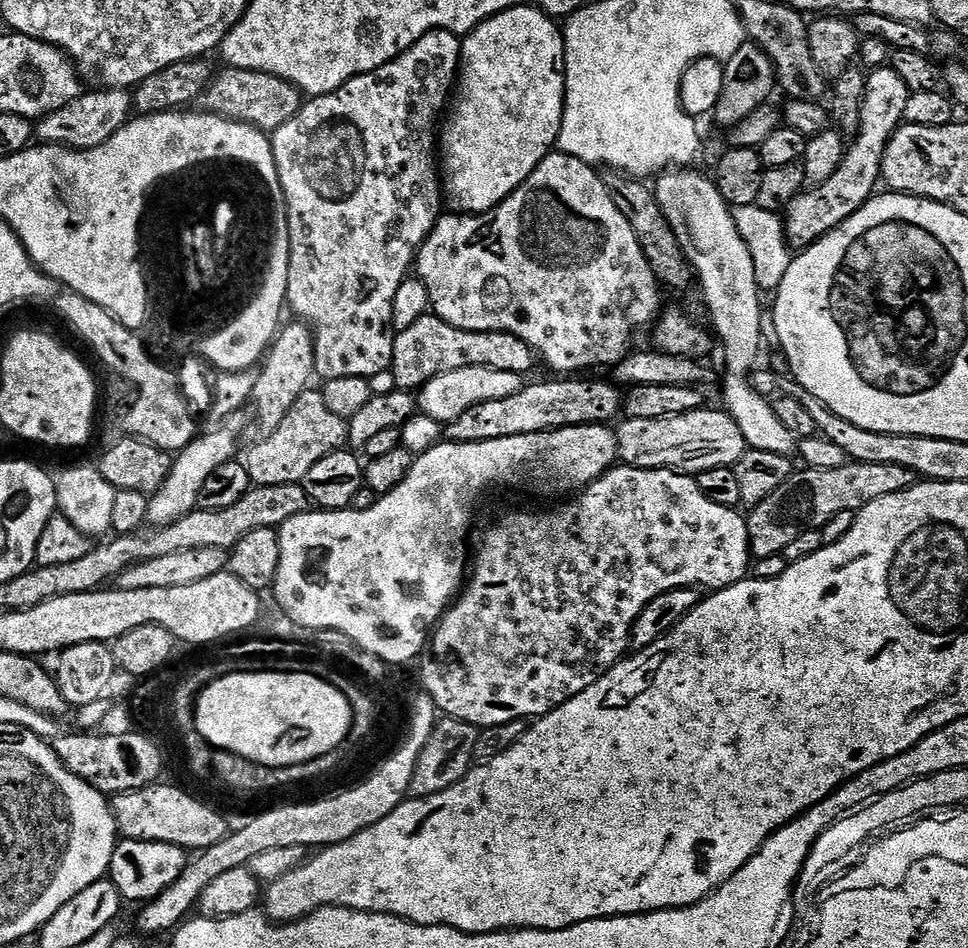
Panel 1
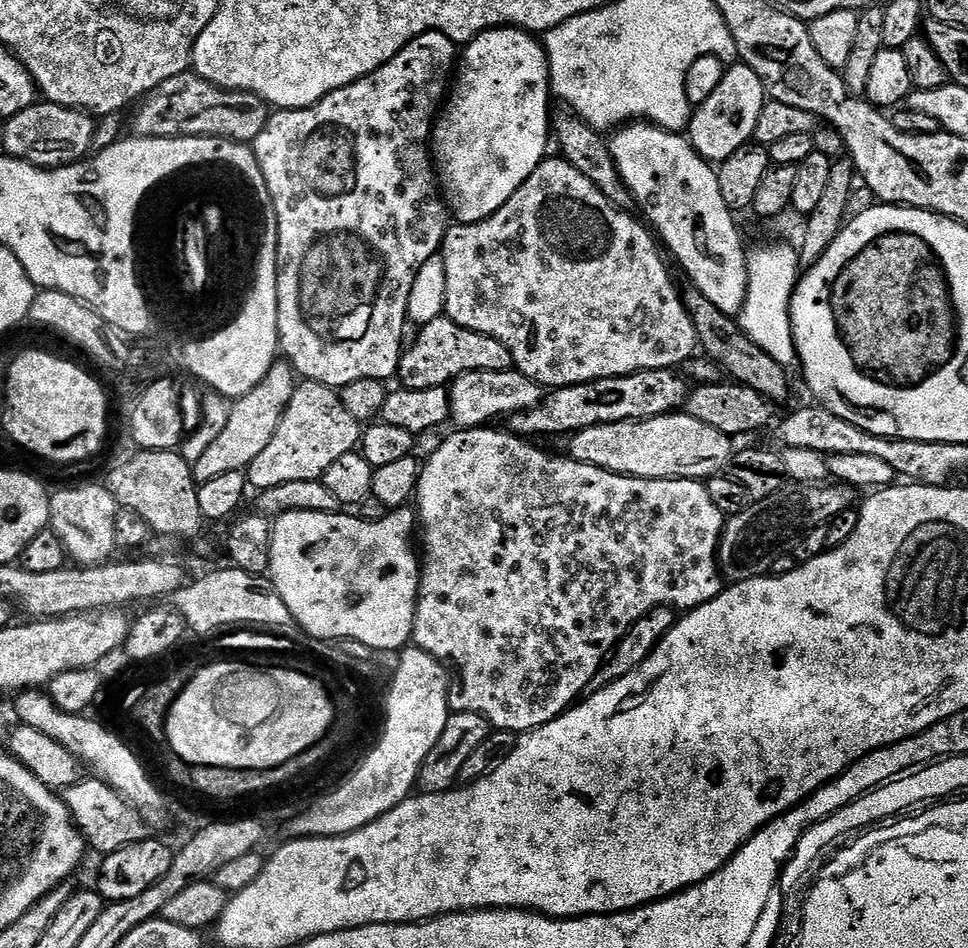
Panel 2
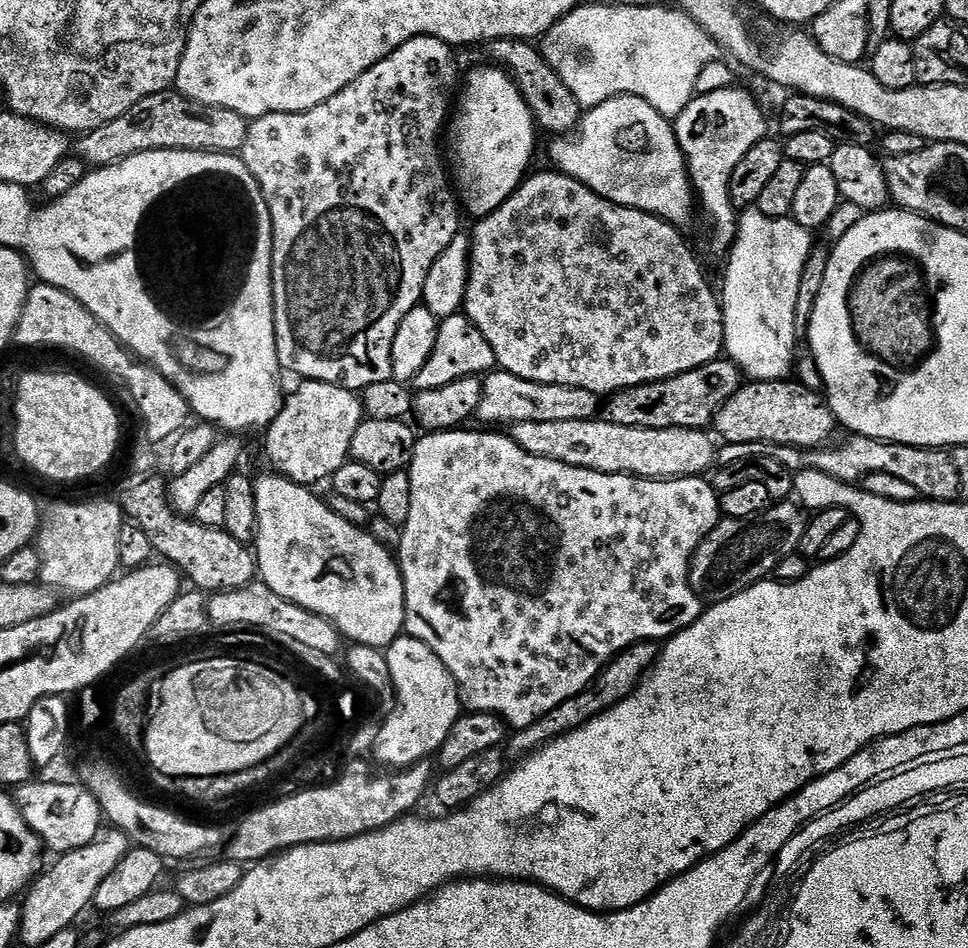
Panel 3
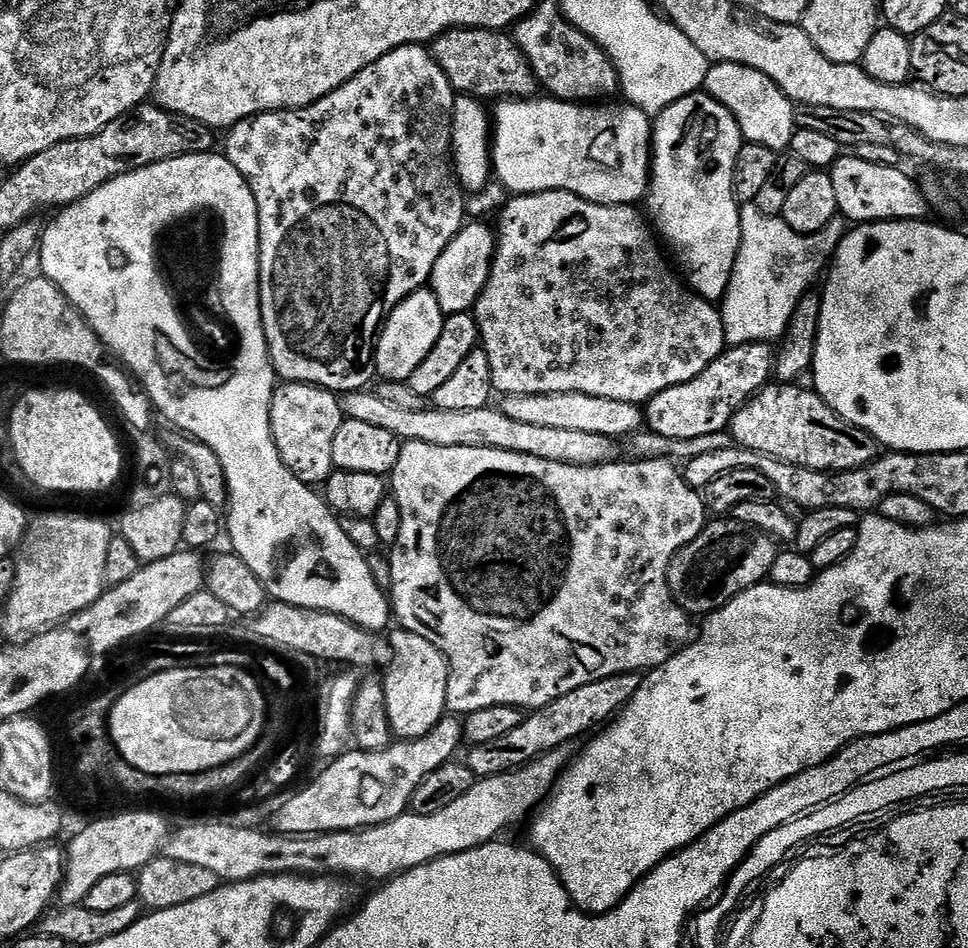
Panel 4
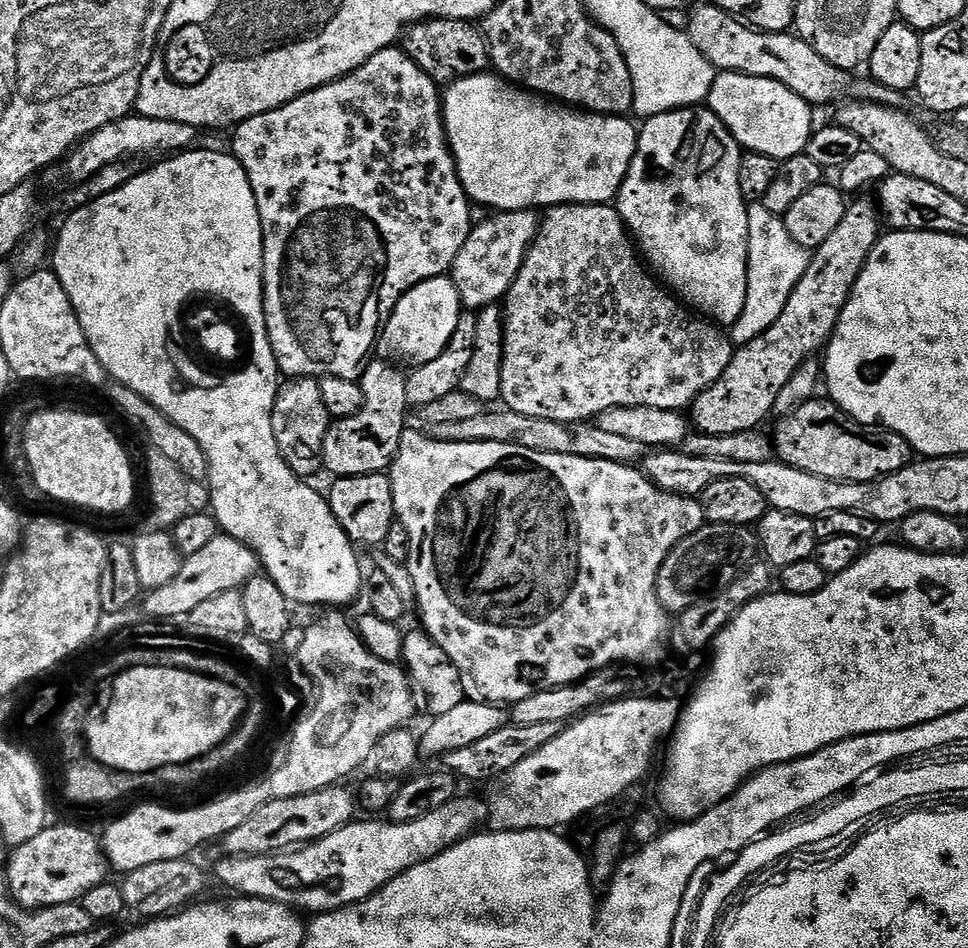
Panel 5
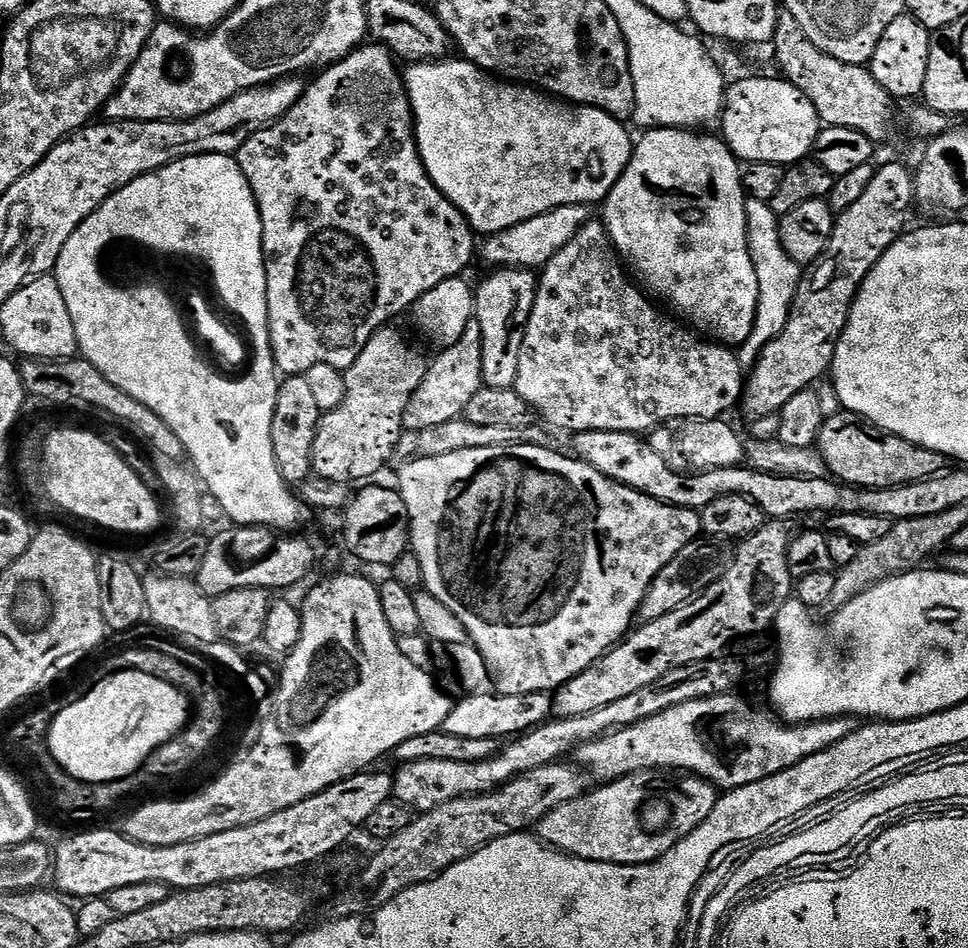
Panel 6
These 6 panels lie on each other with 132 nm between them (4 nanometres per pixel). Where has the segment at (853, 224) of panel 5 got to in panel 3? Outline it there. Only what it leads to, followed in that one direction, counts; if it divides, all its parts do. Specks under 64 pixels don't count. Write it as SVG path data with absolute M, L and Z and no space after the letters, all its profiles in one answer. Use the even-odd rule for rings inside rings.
M721 358L706 366L672 376L668 380L655 380L633 388L623 388L607 397L608 405L602 412L609 420L622 426L639 428L699 428L707 429L717 408L740 388L742 373L734 361Z

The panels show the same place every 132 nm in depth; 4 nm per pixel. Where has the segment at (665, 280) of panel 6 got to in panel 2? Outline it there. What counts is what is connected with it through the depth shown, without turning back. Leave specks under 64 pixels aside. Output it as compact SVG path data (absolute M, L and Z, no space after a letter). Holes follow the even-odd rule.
M733 63L725 71L717 89L693 111L688 121L686 135L696 147L697 154L709 162L719 162L730 158L734 150L749 143L756 135L758 114L762 114L765 99L762 78L758 78L748 64Z

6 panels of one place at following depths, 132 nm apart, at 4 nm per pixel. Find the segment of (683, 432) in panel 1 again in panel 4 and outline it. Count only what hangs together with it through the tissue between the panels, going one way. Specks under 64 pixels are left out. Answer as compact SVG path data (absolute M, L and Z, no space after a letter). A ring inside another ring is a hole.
M361 390L347 393L343 397L342 407L347 419L367 422L370 426L379 426L381 430L390 430L390 434L397 436L401 442L430 442L430 446L493 448L550 462L582 466L610 464L617 459L617 441L611 436L585 434L579 430L554 430L547 426L526 426L526 422L506 418L506 414L496 406L482 410L442 410L429 406L424 410L413 411L378 398L374 390Z

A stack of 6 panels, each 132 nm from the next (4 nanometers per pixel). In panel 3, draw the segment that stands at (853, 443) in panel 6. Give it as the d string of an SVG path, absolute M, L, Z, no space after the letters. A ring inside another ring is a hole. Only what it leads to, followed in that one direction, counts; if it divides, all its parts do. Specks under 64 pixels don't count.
M757 380L741 383L740 388L717 408L714 415L715 435L722 438L724 444L781 444L787 448L811 448L819 445L827 436L838 429L836 416L828 408L819 391L811 392L800 384L787 380Z

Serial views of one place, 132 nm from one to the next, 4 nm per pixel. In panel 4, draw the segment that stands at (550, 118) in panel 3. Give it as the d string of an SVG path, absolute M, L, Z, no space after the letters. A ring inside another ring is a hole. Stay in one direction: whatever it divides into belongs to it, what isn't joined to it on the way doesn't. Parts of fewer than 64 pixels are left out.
M452 28L443 32L431 41L430 51L433 58L442 66L442 70L452 83L457 93L465 96L475 96L481 102L499 101L501 98L514 100L531 100L541 91L542 85L532 69L532 62L528 60L519 44L507 31L494 28Z

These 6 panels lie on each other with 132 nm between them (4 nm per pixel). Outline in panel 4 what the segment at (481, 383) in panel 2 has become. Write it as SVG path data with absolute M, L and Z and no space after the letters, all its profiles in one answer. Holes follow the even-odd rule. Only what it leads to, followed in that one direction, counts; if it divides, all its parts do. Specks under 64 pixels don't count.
M522 394L504 396L501 401L498 407L506 414L506 418L526 422L526 426L547 426L554 430L579 430L585 434L627 438L632 433L641 431L646 424L641 405L618 402L614 398L594 398L590 394Z

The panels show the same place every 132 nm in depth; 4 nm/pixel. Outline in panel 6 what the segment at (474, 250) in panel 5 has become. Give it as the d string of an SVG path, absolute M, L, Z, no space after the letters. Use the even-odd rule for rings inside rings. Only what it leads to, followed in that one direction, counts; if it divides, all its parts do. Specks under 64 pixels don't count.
M567 204L561 208L550 210L546 214L538 214L516 226L510 226L501 232L493 232L487 237L484 244L484 260L488 266L503 266L505 268L527 268L529 270L539 270L547 264L548 260L557 253L574 236L582 225L588 223L590 219L590 208L587 204Z

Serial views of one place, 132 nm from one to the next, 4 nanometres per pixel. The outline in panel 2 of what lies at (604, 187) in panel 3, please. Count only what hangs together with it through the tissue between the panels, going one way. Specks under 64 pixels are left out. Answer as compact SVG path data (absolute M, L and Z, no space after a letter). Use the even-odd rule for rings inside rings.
M628 122L613 136L616 137L610 140L612 157L630 190L635 207L644 211L643 219L654 229L663 247L668 247L676 255L685 274L696 283L693 284L695 291L706 294L706 298L710 298L710 302L714 302L714 306L727 316L739 317L748 293L748 258L746 247L740 241L740 232L732 221L735 220L734 214L722 199L722 190L718 190L716 168L697 154L687 135L667 132L655 124Z

